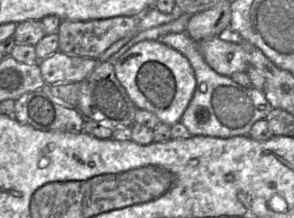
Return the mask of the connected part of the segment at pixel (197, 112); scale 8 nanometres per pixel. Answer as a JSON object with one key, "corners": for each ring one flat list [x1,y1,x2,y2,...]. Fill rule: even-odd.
{"corners":[[185,32,167,34,158,40,182,55,184,55,194,70,196,88,193,97,180,119,192,136,203,135,219,138,247,136,252,126,259,120,265,119,272,111,262,90,254,87,243,87,230,77,218,74,204,60,197,42]]}

